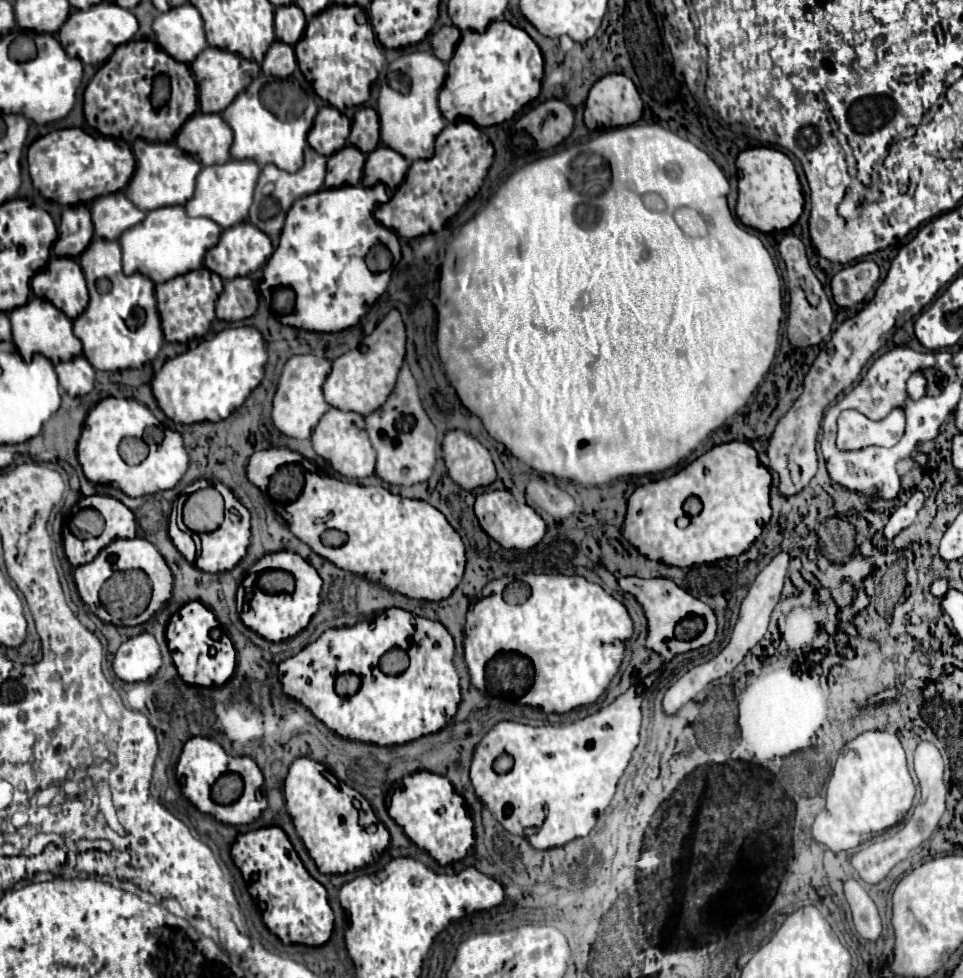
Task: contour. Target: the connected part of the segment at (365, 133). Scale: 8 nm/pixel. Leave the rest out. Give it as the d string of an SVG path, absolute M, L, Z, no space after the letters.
M361 108L355 112L349 142L363 154L373 152L379 144L379 116L373 108Z

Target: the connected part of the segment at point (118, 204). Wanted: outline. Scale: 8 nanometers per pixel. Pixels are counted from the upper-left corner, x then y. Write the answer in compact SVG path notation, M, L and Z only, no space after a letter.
M123 192L99 196L91 202L91 220L99 238L117 240L127 228L135 226L143 218L145 212L139 210Z

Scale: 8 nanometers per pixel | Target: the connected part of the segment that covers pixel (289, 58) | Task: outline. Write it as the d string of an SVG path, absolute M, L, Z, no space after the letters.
M273 42L271 48L265 54L265 60L261 64L261 70L269 76L277 76L277 78L287 78L293 74L293 70L297 68L297 58L293 52L293 46L285 44L285 42Z

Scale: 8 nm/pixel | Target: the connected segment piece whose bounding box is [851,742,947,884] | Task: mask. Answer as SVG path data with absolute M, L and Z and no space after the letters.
M919 742L917 750L915 750L915 774L919 778L919 786L921 786L921 800L911 816L911 820L891 838L881 840L881 842L873 842L867 848L859 850L853 858L851 864L855 866L855 870L859 872L859 876L869 882L869 884L877 884L881 882L895 864L899 864L901 860L905 860L909 856L911 850L915 850L917 846L921 846L937 828L939 818L945 812L945 796L947 796L947 786L943 782L943 758L939 754L939 750L931 744L931 742Z

